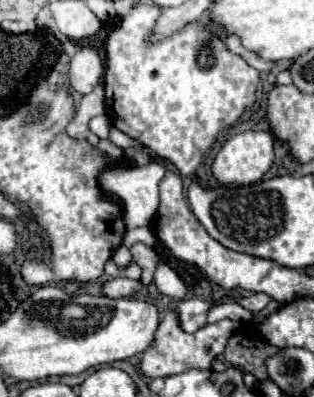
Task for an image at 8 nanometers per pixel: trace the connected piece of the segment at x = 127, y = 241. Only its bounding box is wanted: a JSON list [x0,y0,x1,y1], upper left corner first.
[122,227,156,247]

